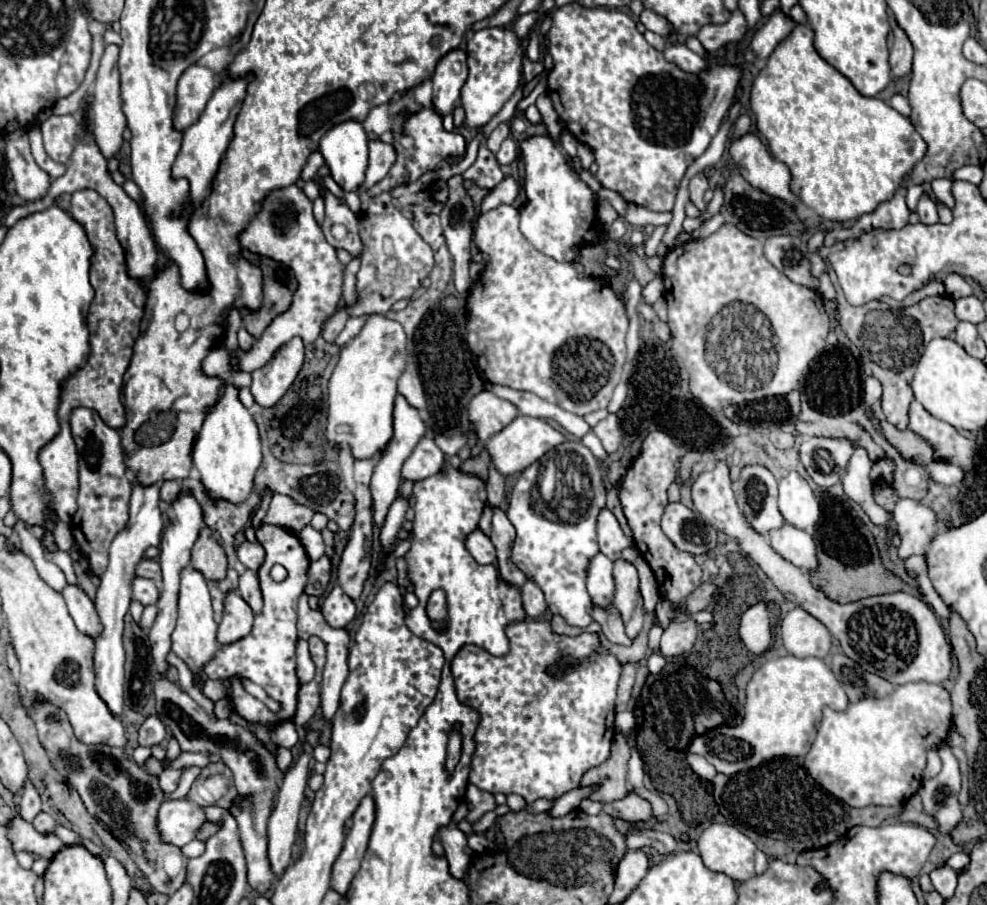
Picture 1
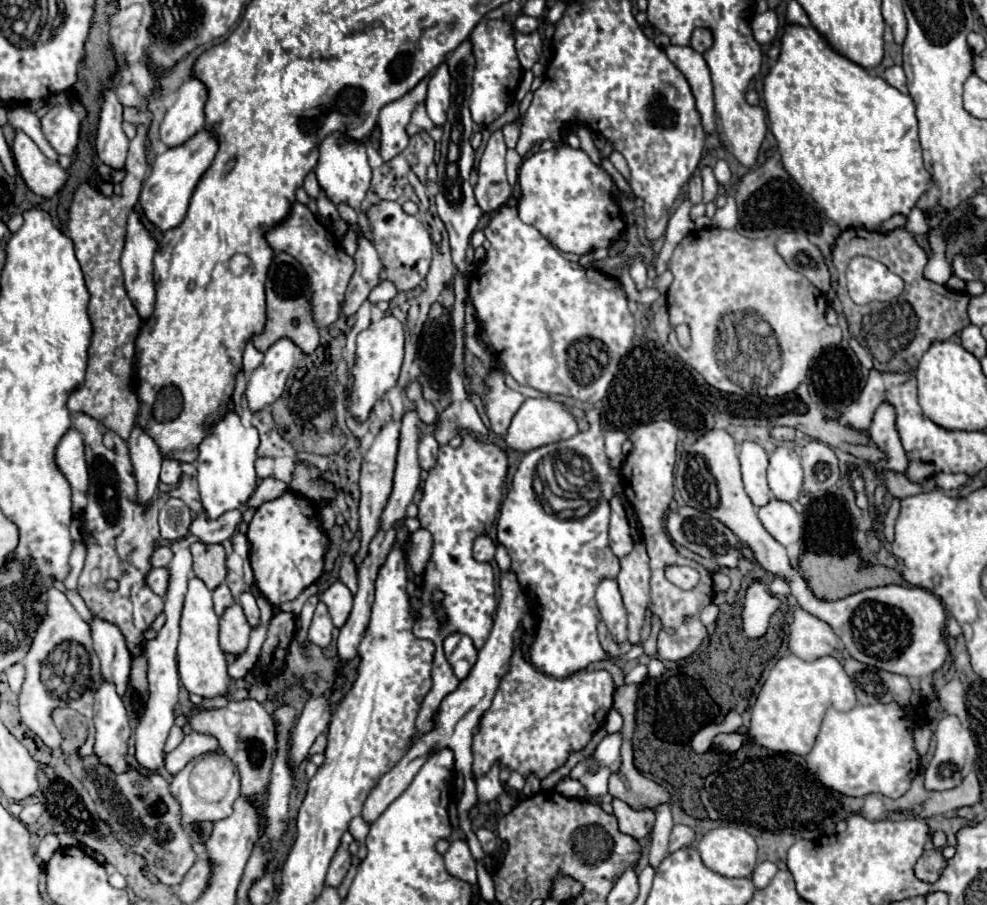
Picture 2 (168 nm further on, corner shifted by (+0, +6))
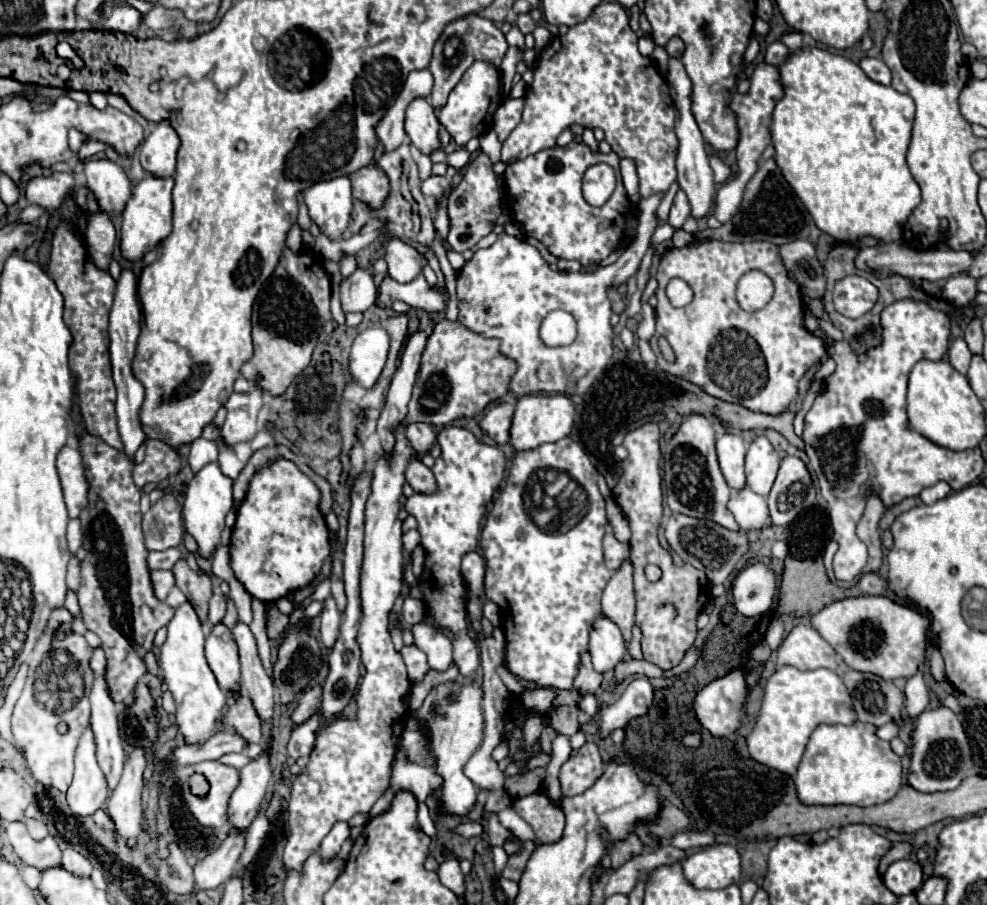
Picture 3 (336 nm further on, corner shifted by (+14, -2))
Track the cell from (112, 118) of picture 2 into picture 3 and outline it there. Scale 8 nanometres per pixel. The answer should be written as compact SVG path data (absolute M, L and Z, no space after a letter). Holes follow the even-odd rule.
M89 160L85 164L85 178L101 212L113 218L125 210L131 196L131 182L121 166L109 160Z

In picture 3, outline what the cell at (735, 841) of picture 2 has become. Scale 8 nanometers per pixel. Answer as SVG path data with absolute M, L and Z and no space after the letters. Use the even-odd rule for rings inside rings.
M711 844L691 852L683 862L683 874L695 888L727 888L741 880L739 852L729 844Z

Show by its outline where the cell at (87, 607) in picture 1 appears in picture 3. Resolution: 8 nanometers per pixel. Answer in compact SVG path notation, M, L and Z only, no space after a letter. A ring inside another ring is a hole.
M97 648L93 652L93 658L91 658L91 670L95 674L93 690L91 690L91 696L89 696L89 700L91 700L91 730L93 730L93 736L95 736L95 744L97 744L97 762L99 762L101 770L105 772L109 790L113 790L121 778L121 772L123 772L125 748L123 748L123 739L120 733L117 712L115 712L115 704L113 704L113 700L109 700L109 688L105 684L105 666L107 666L105 654L103 654L101 648Z

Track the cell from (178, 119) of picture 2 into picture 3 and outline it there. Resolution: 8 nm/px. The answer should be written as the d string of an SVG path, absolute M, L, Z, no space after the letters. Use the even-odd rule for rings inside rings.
M159 122L149 138L141 144L141 166L157 178L171 178L175 174L175 156L179 136L169 122Z

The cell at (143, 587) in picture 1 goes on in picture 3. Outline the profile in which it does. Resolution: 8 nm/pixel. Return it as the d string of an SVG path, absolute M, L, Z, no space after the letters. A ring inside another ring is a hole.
M153 570L151 572L151 580L153 580L153 588L155 588L155 596L159 600L165 600L169 590L175 586L175 576L171 570Z

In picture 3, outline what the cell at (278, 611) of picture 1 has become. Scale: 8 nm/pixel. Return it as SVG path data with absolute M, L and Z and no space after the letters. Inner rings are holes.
M277 458L265 468L257 470L249 482L249 490L241 506L237 508L237 522L233 526L231 536L231 566L235 570L237 580L245 586L245 590L261 600L275 602L303 586L307 586L321 570L325 558L329 556L329 530L325 518L319 510L321 492L319 488L297 468L295 462L287 458Z

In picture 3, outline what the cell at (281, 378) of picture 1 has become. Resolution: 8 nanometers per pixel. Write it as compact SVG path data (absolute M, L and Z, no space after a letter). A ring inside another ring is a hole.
M255 386L249 394L231 394L225 410L227 418L221 428L221 440L227 446L235 446L251 440L257 434L257 412L261 408L261 388Z

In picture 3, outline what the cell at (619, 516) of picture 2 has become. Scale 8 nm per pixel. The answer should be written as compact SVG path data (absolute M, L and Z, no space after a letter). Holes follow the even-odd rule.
M605 534L603 552L605 552L605 564L609 570L617 570L629 558L629 548L621 544L613 534Z

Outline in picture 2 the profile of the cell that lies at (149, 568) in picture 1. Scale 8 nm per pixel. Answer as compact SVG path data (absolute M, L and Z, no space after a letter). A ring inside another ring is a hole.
M159 546L151 556L151 566L161 568L167 564L167 560L171 560L171 552L167 552L167 546Z

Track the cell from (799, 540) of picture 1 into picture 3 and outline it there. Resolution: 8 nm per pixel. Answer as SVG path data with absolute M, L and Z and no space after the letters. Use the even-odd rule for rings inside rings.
M747 486L741 490L733 490L727 506L743 530L761 530L765 528L765 520L769 520L765 496L755 494Z

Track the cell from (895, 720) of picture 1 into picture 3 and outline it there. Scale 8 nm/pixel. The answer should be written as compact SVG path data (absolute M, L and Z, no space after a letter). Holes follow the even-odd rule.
M855 722L853 726L819 726L807 744L803 760L795 776L795 788L803 804L853 804L853 806L875 806L891 800L903 784L901 758L891 750L889 742L875 736L875 726L865 722Z

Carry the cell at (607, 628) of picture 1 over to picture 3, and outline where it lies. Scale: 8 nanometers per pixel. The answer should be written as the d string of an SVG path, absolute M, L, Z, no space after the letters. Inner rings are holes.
M585 652L581 656L581 668L575 678L575 690L579 694L595 694L603 682L603 674L595 672L591 666L591 656Z

